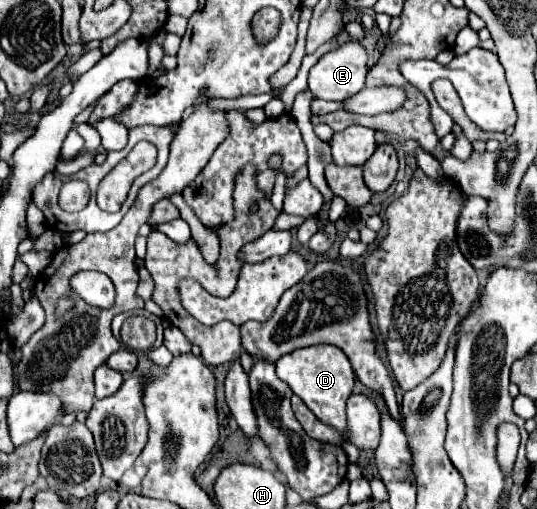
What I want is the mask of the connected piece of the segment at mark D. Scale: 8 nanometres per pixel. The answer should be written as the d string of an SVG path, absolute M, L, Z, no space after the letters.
M315 345L315 347L303 347L295 349L293 353L281 357L277 363L277 375L291 387L291 391L301 397L301 401L315 413L317 419L323 423L329 423L335 427L343 441L345 437L345 401L353 391L355 385L355 373L351 369L349 359L341 349L335 345Z

